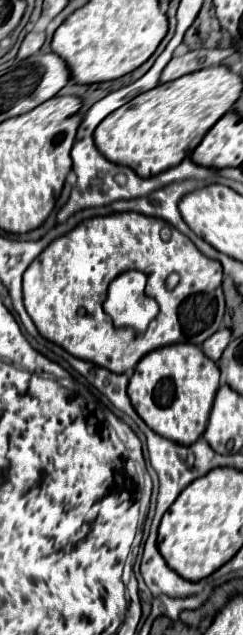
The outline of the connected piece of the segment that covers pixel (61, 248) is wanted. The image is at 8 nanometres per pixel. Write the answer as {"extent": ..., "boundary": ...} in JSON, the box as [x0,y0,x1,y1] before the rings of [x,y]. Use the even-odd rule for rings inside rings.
{"extent":[23,211,225,373],"boundary":[[[125,211],[87,219],[67,235],[55,239],[25,271],[23,301],[37,331],[45,339],[57,343],[77,359],[95,363],[113,373],[125,373],[157,347],[171,343],[201,345],[211,337],[221,327],[225,313],[221,279],[221,263],[205,257],[175,227],[155,217]],[[165,225],[171,231],[167,241],[161,239]],[[129,269],[147,275],[145,293],[159,303],[159,313],[145,333],[115,327],[103,311],[109,283]],[[171,273],[179,273],[181,277],[173,291],[165,289],[165,279]]]}

